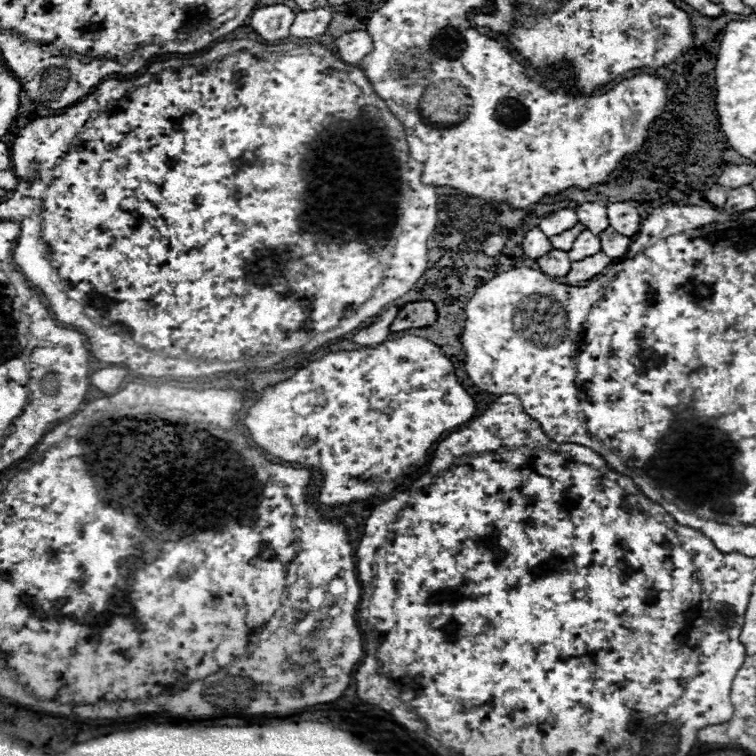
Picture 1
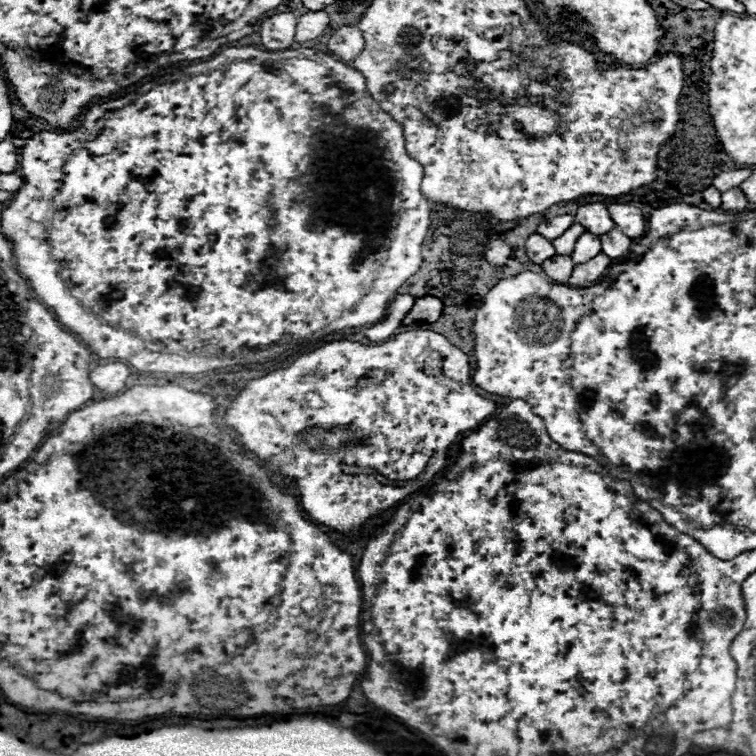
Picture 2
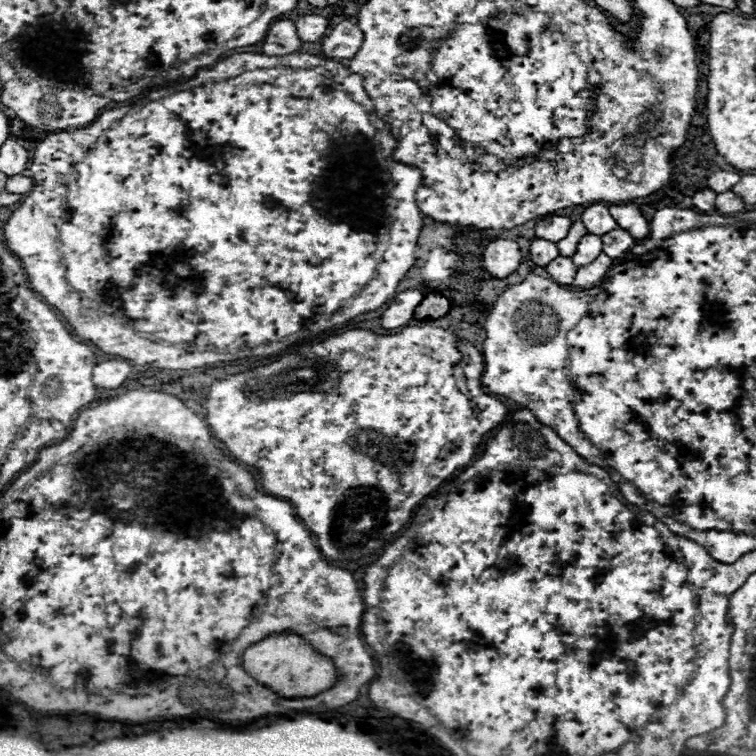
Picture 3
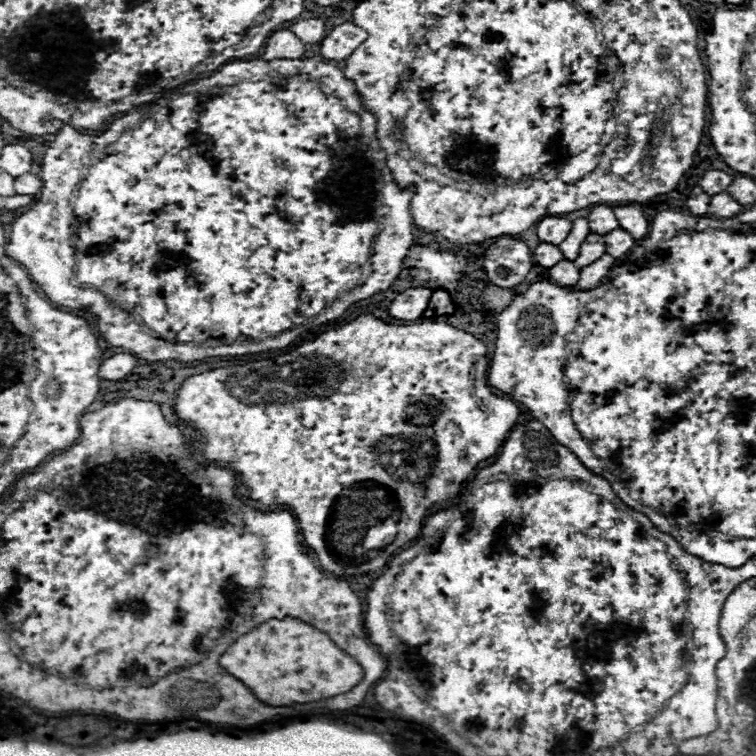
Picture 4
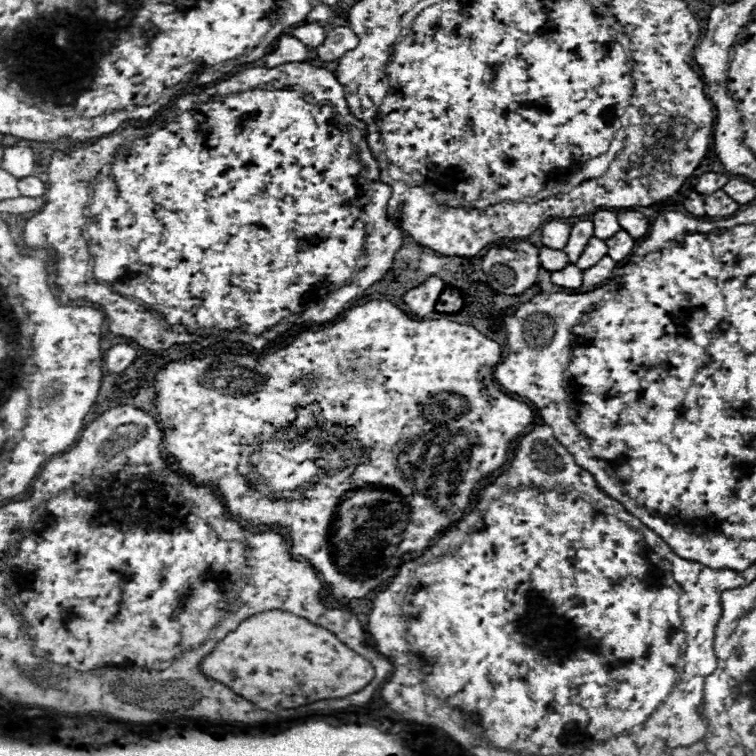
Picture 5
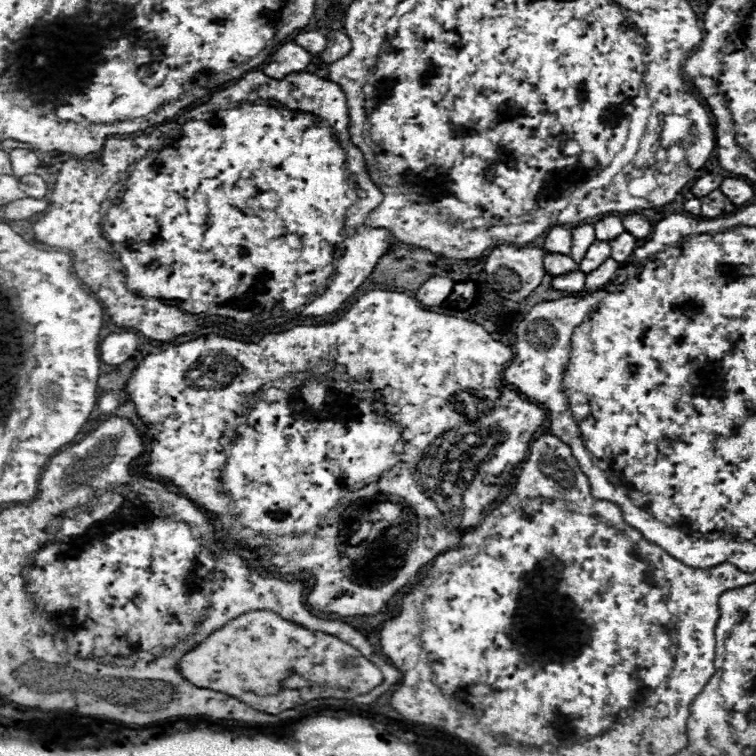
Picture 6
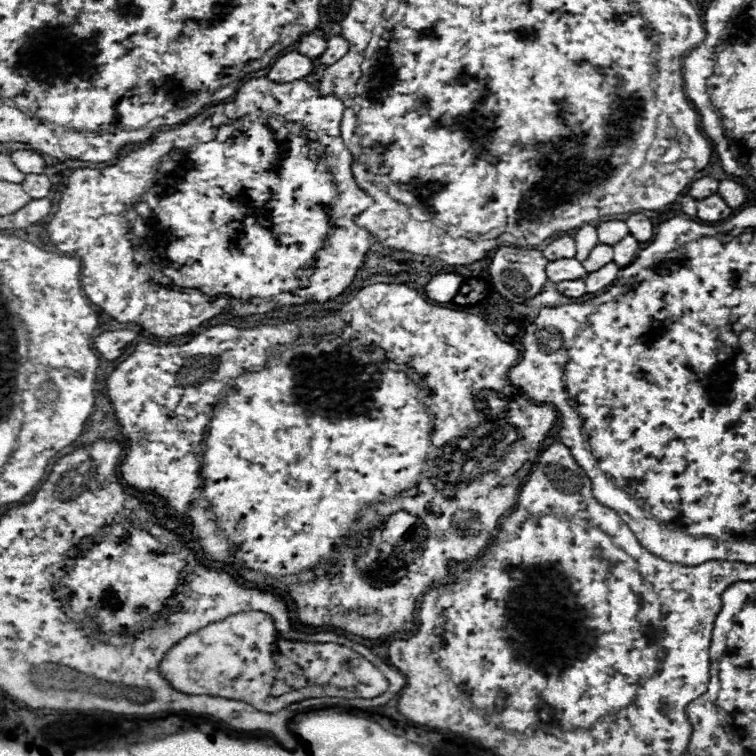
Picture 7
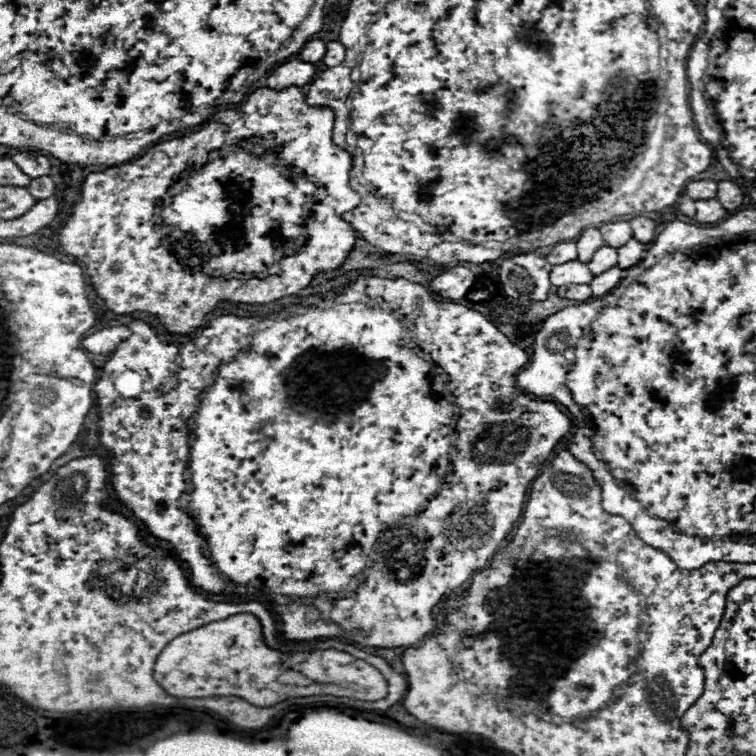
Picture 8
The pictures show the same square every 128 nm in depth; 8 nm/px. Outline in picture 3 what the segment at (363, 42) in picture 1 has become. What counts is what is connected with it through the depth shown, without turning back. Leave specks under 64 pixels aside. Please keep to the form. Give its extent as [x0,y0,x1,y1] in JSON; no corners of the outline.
[322,20,364,60]

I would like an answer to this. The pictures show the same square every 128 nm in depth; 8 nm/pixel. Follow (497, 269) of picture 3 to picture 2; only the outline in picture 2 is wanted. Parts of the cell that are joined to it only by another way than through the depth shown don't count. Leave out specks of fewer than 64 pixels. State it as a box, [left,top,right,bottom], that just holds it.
[484,240,512,266]

